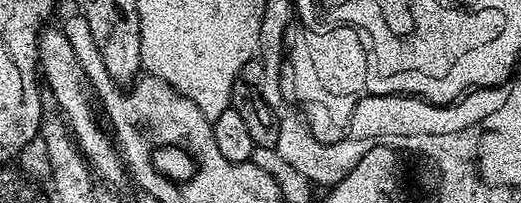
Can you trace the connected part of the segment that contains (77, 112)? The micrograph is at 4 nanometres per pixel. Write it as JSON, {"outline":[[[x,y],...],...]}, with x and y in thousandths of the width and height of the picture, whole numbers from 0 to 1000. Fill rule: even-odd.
{"outline":[[[90,133],[77,158],[71,320],[79,345],[81,394],[86,419],[86,394],[90,394],[90,419],[98,433],[98,458],[109,498],[106,507],[127,581],[138,670],[150,700],[152,734],[179,837],[180,867],[192,897],[198,887],[196,906],[205,921],[228,921],[221,911],[236,911],[242,892],[248,892],[246,837],[240,828],[238,798],[225,768],[223,719],[217,709],[207,640],[203,631],[198,640],[182,601],[182,537],[175,522],[177,463],[163,414],[159,335],[148,291],[146,261],[140,251],[140,212],[132,212],[132,192],[121,163],[119,138],[106,133],[106,143],[96,143],[96,133]]]}

